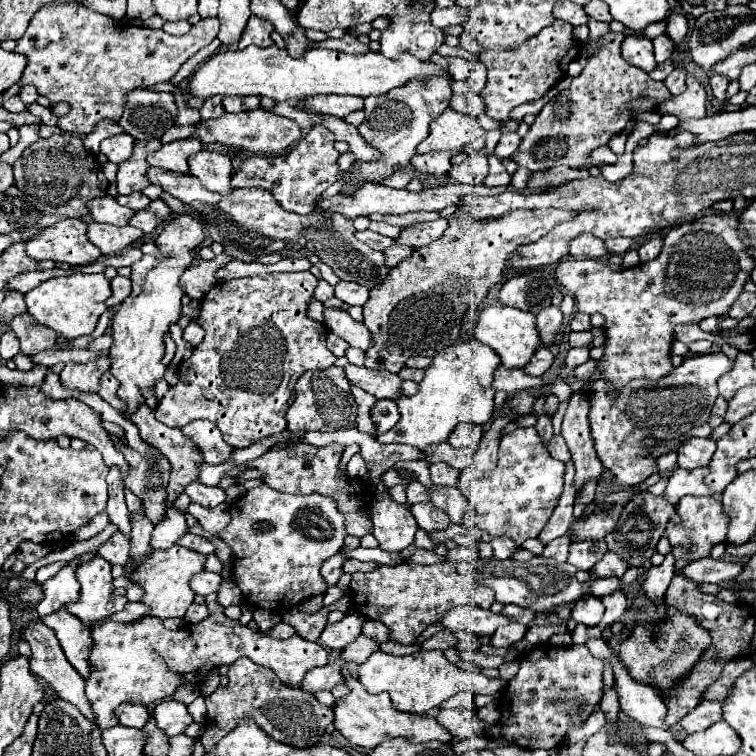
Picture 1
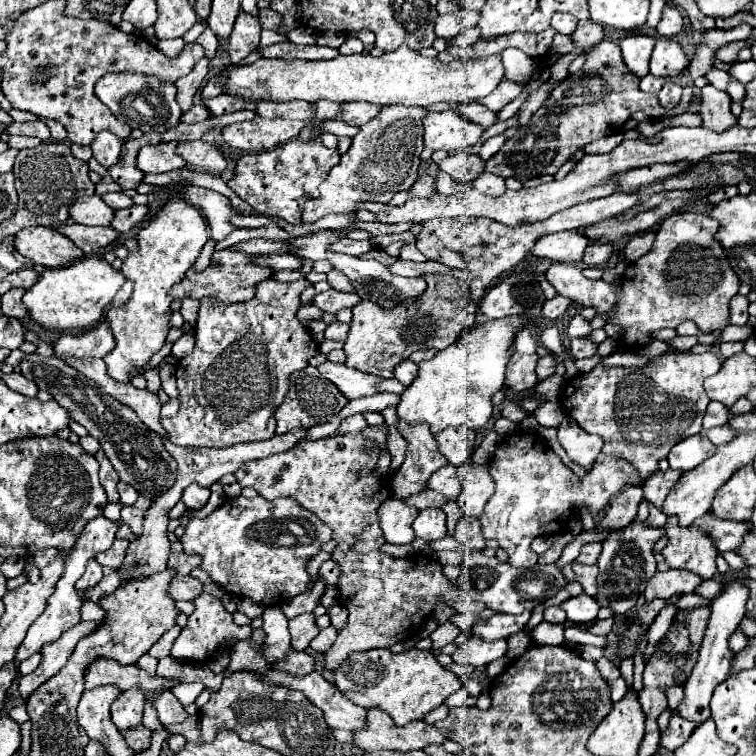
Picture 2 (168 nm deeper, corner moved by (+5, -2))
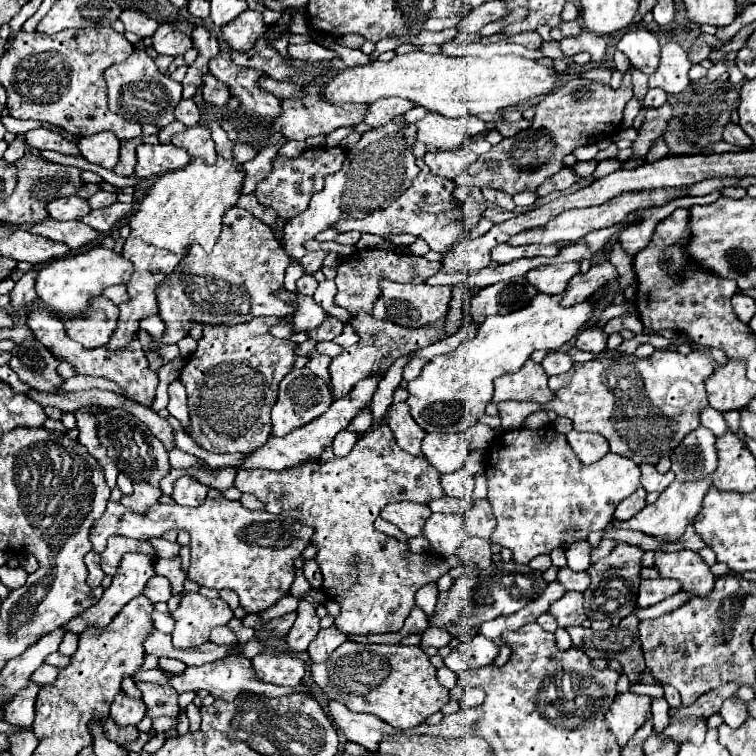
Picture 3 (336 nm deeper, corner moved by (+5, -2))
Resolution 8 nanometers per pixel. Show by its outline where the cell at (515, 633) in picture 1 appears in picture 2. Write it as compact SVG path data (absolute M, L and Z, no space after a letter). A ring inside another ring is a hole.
M470 634L468 640L456 648L452 658L456 664L470 664L478 668L478 666L488 666L490 662L502 658L504 654L506 654L506 640L484 642Z

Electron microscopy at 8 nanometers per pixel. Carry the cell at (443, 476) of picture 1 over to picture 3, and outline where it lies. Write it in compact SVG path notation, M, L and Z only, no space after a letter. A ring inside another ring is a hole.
M462 468L456 474L444 474L442 476L442 488L446 496L454 498L468 498L474 488L474 478Z

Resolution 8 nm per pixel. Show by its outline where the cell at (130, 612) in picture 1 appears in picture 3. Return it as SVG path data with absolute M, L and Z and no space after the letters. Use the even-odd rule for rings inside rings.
M30 682L28 688L24 688L20 694L16 694L16 698L8 706L4 706L2 720L8 722L10 726L32 726L32 722L34 722L34 700L36 700L38 690L40 690L40 686Z

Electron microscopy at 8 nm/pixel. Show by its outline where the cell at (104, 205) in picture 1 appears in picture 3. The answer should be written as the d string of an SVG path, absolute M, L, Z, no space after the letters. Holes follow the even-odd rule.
M68 196L68 198L56 198L48 202L46 210L48 216L54 220L78 220L90 212L90 206L86 200L78 196Z

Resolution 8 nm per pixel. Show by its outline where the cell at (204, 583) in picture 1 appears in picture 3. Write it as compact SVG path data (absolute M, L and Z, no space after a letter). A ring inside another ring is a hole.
M154 576L146 582L142 594L150 600L150 602L168 602L170 598L170 586L168 586L168 580L164 576Z

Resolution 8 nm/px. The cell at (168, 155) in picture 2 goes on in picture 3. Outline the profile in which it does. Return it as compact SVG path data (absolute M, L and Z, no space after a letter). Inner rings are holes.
M140 144L136 156L138 156L138 164L134 168L134 174L138 178L150 178L172 170L180 170L190 162L188 152L184 148L176 148L174 144L168 146Z

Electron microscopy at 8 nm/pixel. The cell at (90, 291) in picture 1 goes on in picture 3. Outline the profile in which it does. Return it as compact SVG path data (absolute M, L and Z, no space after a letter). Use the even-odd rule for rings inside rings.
M94 246L86 252L78 252L76 256L64 256L44 266L38 272L36 292L44 306L62 316L72 318L88 308L90 298L102 294L108 286L126 284L130 276L132 276L132 262L128 262L122 254L114 252L112 248Z

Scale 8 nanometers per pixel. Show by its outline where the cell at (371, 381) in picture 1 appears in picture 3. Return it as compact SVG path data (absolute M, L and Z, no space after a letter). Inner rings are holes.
M314 352L314 354L308 354L308 364L306 364L316 376L320 376L320 378L324 378L326 382L328 382L328 366L330 366L330 358L328 356L324 356L324 354L318 354L318 352Z

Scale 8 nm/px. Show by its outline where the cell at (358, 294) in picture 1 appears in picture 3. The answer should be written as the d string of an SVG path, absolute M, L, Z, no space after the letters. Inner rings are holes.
M298 296L298 310L292 318L294 334L308 332L308 330L320 326L324 318L326 318L326 310L322 306L318 306L312 296Z

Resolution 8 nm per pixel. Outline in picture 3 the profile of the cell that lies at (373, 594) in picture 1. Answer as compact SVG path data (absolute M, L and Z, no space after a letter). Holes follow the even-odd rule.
M388 424L378 426L374 432L366 432L358 438L352 452L346 458L334 458L330 462L304 462L304 466L294 466L294 470L282 470L280 474L260 468L238 470L234 486L242 493L250 493L264 503L265 509L273 514L287 514L290 518L312 526L312 546L318 548L316 562L322 570L324 582L322 590L328 598L340 604L340 614L336 618L336 628L344 634L386 634L398 632L416 606L414 594L420 586L436 582L442 574L448 574L450 564L444 556L436 552L416 554L406 542L390 538L374 530L374 520L380 516L380 510L390 502L413 501L430 504L444 496L440 486L440 474L432 466L424 466L420 456L412 456L406 450L396 446L392 430Z

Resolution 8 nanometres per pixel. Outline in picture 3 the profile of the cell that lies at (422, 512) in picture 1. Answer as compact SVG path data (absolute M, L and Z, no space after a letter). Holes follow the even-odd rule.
M432 514L426 520L424 536L428 538L434 552L442 556L458 554L460 546L468 538L464 530L464 516L458 514Z

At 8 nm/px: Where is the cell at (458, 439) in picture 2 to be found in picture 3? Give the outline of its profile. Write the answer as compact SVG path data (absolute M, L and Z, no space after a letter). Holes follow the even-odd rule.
M426 434L422 440L424 460L440 474L458 472L466 462L466 440L462 434Z

